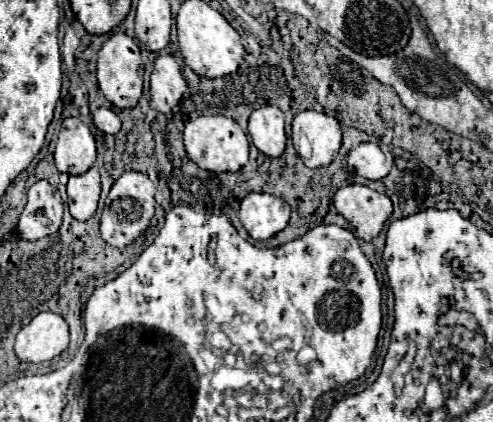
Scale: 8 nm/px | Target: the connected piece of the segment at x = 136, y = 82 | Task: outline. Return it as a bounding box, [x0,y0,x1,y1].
[98,32,142,110]

